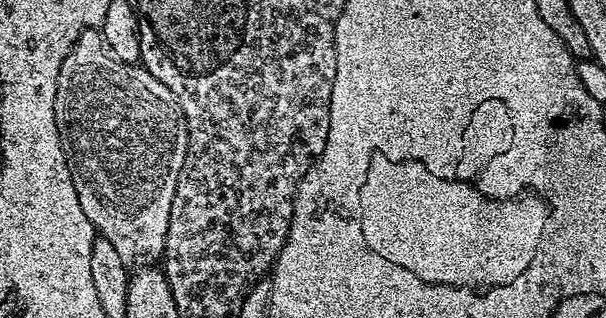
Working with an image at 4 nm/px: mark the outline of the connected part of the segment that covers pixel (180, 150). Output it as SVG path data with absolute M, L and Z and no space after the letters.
M92 28L85 29L80 34L74 46L68 51L64 63L60 63L60 71L56 79L54 110L56 111L56 127L60 131L60 139L66 152L65 161L70 165L70 174L74 180L84 215L88 215L95 230L112 243L119 262L138 261L134 263L142 263L145 262L142 261L145 257L161 258L166 248L168 219L172 211L172 195L176 195L176 183L180 179L180 171L184 167L188 147L188 127L176 95L172 95L172 91L168 91L168 87L164 87L164 83L160 83L160 79L156 79L156 75L149 73L145 65L116 59L116 55L106 46L106 40L103 39L101 32L97 28Z

